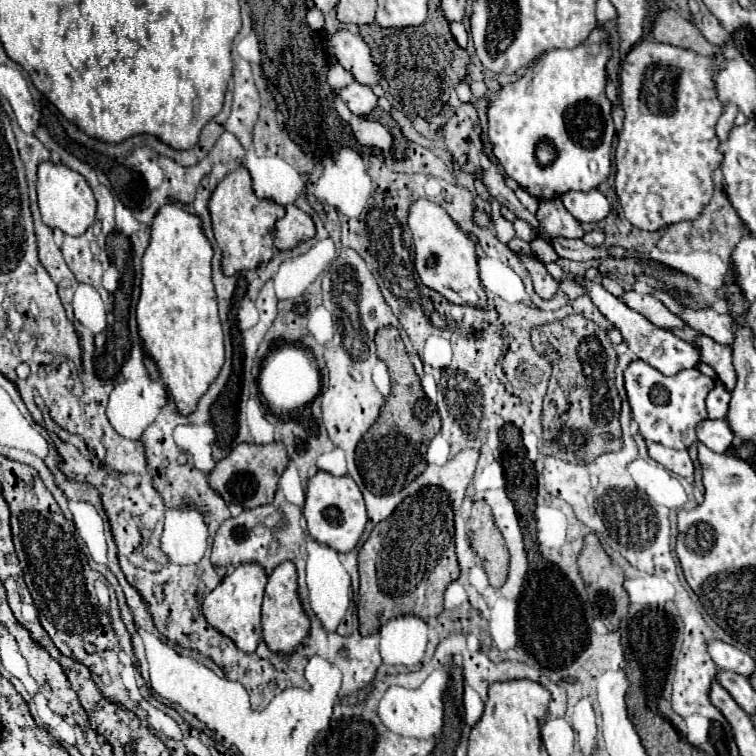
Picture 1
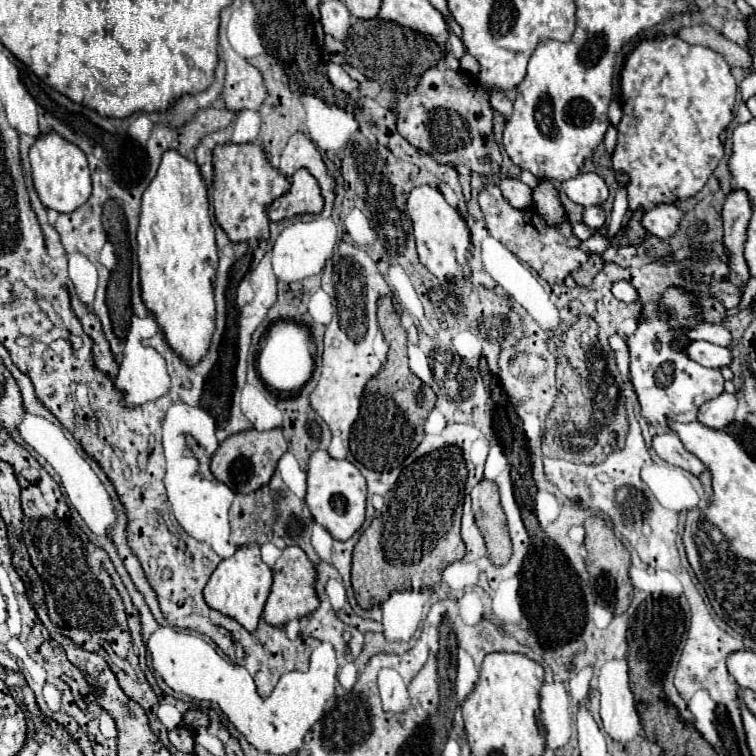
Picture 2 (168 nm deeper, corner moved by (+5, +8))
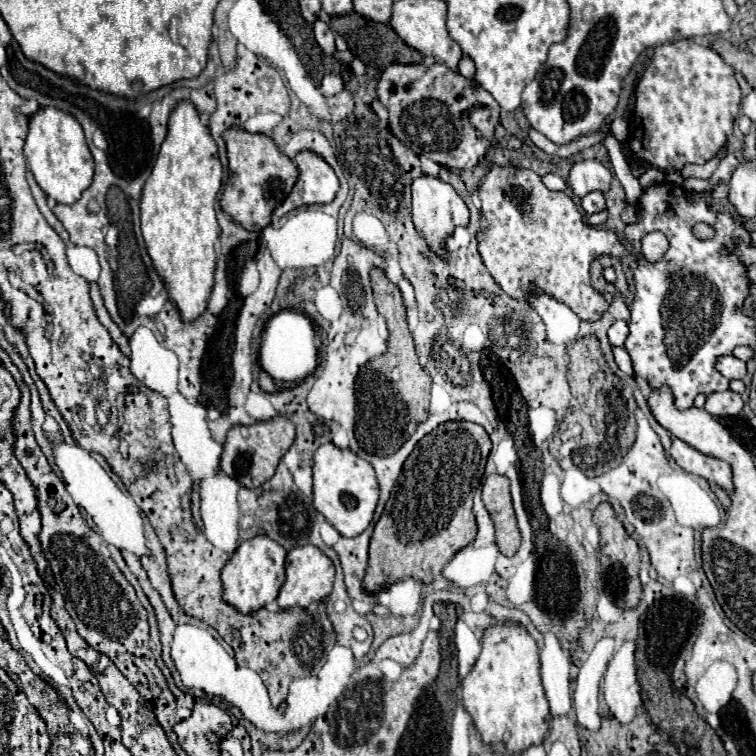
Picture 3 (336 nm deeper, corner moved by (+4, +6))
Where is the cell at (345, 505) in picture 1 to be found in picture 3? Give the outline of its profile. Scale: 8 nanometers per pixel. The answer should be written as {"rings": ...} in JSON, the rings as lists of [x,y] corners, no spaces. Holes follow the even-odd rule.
{"rings":[[[324,443],[314,453],[314,507],[338,529],[344,537],[360,535],[372,521],[378,503],[378,481],[374,467],[350,449],[338,449],[334,443]]]}

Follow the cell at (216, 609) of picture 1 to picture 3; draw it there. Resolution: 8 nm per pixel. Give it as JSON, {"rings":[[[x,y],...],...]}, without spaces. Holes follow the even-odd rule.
{"rings":[[[256,535],[234,551],[230,561],[222,571],[224,581],[224,601],[234,605],[240,613],[256,611],[268,603],[272,603],[284,583],[284,563],[286,563],[286,549],[280,547],[268,535]]]}

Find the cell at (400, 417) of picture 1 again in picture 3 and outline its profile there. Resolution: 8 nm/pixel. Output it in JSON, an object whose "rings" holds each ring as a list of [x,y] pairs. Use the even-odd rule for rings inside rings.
{"rings":[[[378,267],[370,269],[370,281],[378,313],[388,323],[390,339],[386,353],[376,359],[370,359],[364,367],[360,367],[356,375],[356,393],[358,393],[356,439],[366,453],[390,455],[398,451],[402,441],[406,441],[416,431],[420,421],[426,421],[432,379],[418,363],[418,355],[414,351],[414,343],[410,339],[406,323],[406,309],[400,289]]]}

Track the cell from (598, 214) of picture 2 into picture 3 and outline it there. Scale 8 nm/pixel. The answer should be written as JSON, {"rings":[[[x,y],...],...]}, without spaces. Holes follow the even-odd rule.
{"rings":[[[592,191],[592,193],[584,195],[584,197],[582,197],[582,207],[584,207],[584,211],[586,211],[588,215],[602,211],[602,209],[606,207],[604,193],[602,193],[602,191]]]}

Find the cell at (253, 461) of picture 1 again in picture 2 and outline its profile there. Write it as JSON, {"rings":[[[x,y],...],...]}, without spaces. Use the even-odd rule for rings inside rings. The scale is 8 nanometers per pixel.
{"rings":[[[281,429],[243,431],[219,443],[219,449],[211,457],[211,473],[227,487],[231,487],[235,493],[253,493],[255,489],[267,485],[267,481],[271,481],[277,461],[285,451],[287,451],[287,441],[283,439]]]}

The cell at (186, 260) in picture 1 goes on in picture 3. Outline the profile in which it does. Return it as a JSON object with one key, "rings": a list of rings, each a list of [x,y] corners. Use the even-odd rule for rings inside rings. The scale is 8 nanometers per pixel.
{"rings":[[[184,99],[170,113],[168,135],[162,143],[154,169],[142,189],[142,203],[140,203],[142,235],[146,241],[148,255],[152,257],[152,263],[158,269],[162,281],[168,283],[168,295],[176,303],[184,321],[194,321],[198,315],[204,313],[214,285],[214,267],[216,267],[214,241],[220,235],[214,203],[220,185],[222,185],[222,163],[218,157],[218,145],[212,139],[208,125],[202,123],[194,103]]]}

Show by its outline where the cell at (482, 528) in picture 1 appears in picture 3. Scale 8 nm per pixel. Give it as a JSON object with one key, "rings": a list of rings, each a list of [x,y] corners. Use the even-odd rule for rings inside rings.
{"rings":[[[490,475],[482,487],[482,501],[496,525],[496,543],[504,555],[514,555],[520,547],[520,529],[512,511],[510,481],[504,475]]]}

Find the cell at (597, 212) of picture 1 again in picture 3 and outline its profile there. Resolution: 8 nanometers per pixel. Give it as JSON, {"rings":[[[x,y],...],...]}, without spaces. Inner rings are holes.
{"rings":[[[582,159],[572,165],[568,183],[570,183],[574,195],[584,197],[590,191],[606,193],[610,187],[610,179],[612,179],[612,175],[610,175],[608,167],[604,167],[600,161]]]}

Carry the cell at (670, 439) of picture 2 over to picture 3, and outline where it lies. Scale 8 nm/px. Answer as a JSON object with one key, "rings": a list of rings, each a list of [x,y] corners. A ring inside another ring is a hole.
{"rings":[[[672,439],[672,449],[670,455],[674,457],[674,461],[688,473],[704,477],[708,483],[716,483],[718,487],[722,487],[726,493],[734,491],[732,485],[732,469],[726,461],[716,459],[716,457],[708,457],[704,453],[700,453],[698,449],[686,445],[680,439]]]}

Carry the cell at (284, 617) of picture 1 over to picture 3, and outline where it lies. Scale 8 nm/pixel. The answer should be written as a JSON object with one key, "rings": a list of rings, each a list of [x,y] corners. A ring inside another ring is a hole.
{"rings":[[[302,545],[288,553],[286,557],[286,581],[278,595],[280,609],[292,607],[308,607],[314,601],[324,601],[334,583],[334,563],[328,555],[324,555],[316,545]]]}

